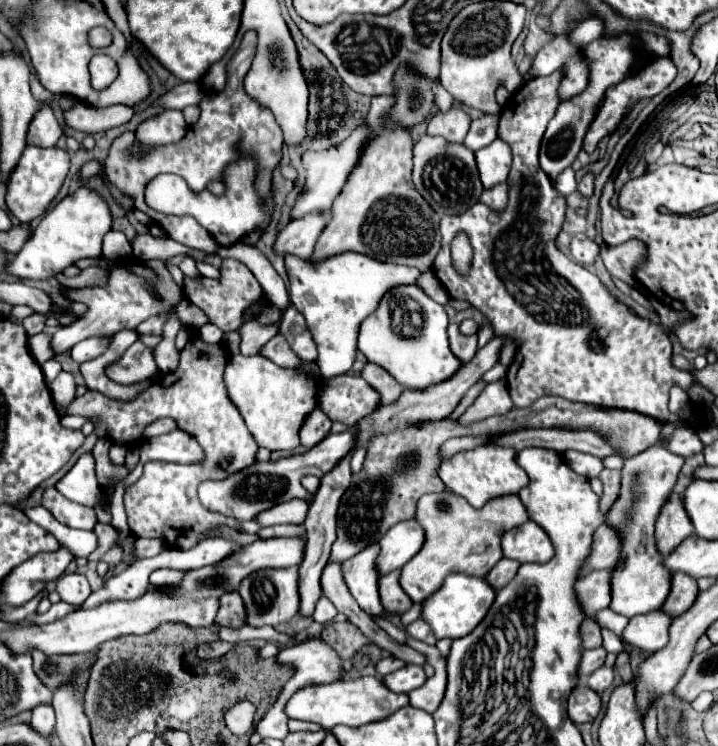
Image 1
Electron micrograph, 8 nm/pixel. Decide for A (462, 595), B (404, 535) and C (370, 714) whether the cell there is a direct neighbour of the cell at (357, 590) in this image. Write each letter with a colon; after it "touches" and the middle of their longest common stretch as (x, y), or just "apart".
A: apart
B: touches (375, 559)
C: apart

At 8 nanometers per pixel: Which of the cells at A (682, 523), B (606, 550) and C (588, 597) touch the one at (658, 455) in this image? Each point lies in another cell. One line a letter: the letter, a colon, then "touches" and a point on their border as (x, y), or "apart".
A: touches (654, 528)
B: touches (619, 539)
C: touches (610, 587)

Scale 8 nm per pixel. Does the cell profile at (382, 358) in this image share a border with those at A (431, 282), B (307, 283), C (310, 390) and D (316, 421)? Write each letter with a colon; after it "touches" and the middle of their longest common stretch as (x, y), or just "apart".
A: touches (428, 296)
B: touches (376, 309)
C: apart
D: apart

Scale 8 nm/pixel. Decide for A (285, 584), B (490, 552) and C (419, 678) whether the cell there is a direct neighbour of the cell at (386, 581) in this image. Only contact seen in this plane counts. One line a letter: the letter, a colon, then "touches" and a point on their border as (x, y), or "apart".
A: apart
B: touches (403, 589)
C: apart

